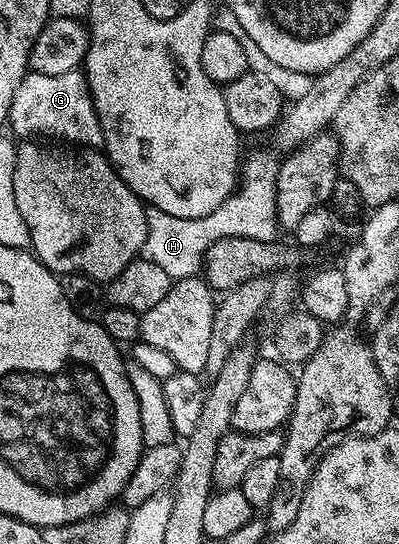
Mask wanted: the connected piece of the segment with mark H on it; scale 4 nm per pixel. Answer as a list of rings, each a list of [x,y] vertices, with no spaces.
[[[271,147],[267,151],[259,149],[250,156],[248,154],[239,173],[237,190],[202,219],[172,217],[156,209],[150,210],[146,214],[147,241],[144,242],[142,258],[158,265],[170,279],[176,281],[196,276],[202,268],[206,251],[219,240],[249,237],[252,240],[274,242],[279,232],[276,181],[280,162],[280,154]]]

